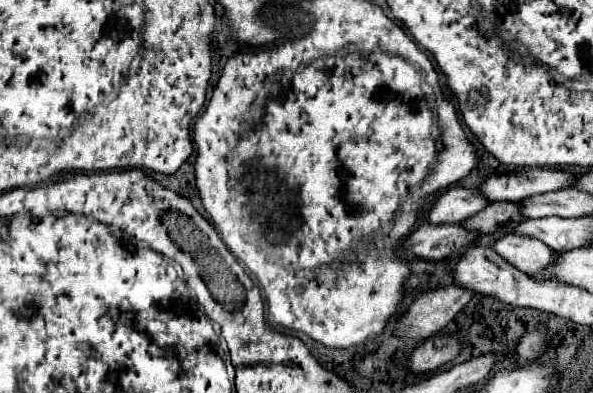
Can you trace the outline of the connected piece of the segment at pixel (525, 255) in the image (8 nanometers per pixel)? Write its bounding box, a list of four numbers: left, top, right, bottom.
[493,234,555,276]

